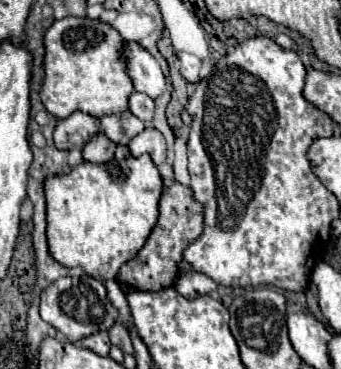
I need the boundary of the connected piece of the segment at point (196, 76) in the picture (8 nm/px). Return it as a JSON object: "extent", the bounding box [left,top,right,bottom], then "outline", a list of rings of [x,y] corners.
{"extent":[178,51,202,83],"outline":[[[184,51],[178,53],[178,61],[180,61],[182,77],[186,81],[190,81],[190,83],[198,83],[200,81],[200,65],[202,65],[202,61],[196,55],[184,53]]]}

